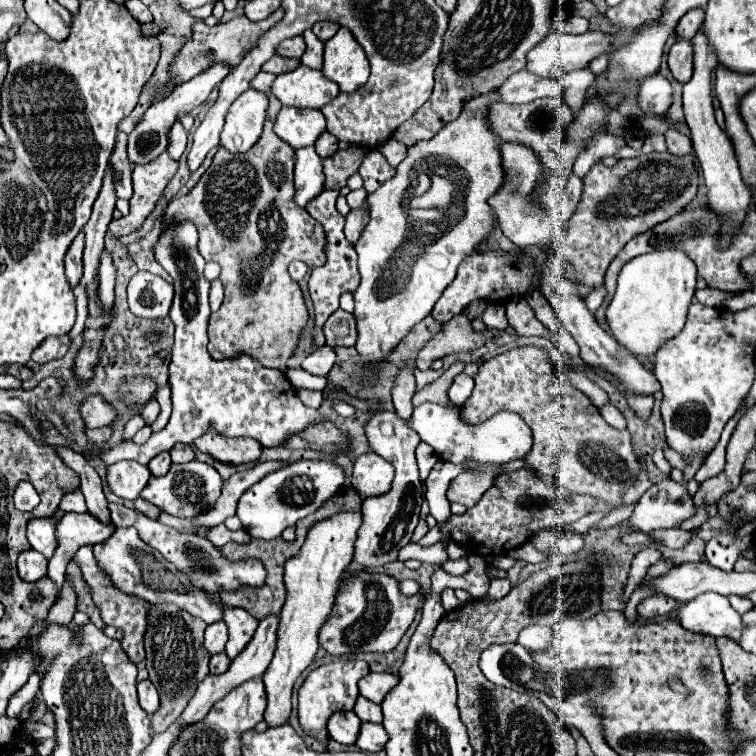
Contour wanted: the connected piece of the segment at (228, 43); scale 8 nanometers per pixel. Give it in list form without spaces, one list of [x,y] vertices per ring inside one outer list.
[[[278,8],[270,18],[262,20],[262,22],[252,22],[246,16],[236,16],[226,24],[216,24],[214,28],[206,26],[204,22],[196,22],[190,42],[182,48],[182,52],[178,54],[178,58],[172,64],[170,72],[172,72],[174,84],[182,84],[182,80],[188,80],[190,76],[196,76],[202,68],[206,68],[206,64],[214,64],[214,60],[226,60],[226,64],[230,64],[230,68],[238,66],[242,56],[246,56],[246,52],[250,52],[254,48],[254,44],[258,44],[258,40],[274,24],[278,24],[282,18],[284,18],[284,10]]]

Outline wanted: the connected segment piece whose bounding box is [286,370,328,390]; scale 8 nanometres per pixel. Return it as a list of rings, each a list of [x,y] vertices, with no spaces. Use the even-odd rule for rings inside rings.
[[[286,370],[286,372],[292,372],[292,384],[294,386],[306,386],[306,388],[314,388],[314,390],[320,390],[320,386],[326,384],[326,376],[312,376],[312,374],[306,374],[304,370]]]

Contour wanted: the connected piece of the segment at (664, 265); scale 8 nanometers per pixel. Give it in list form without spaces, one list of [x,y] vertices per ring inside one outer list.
[[[656,250],[640,254],[624,264],[612,302],[606,308],[606,322],[612,336],[636,358],[652,358],[660,344],[674,338],[686,320],[696,290],[696,264],[678,250]]]

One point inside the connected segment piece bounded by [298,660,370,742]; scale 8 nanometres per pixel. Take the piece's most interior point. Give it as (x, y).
(332, 687)

